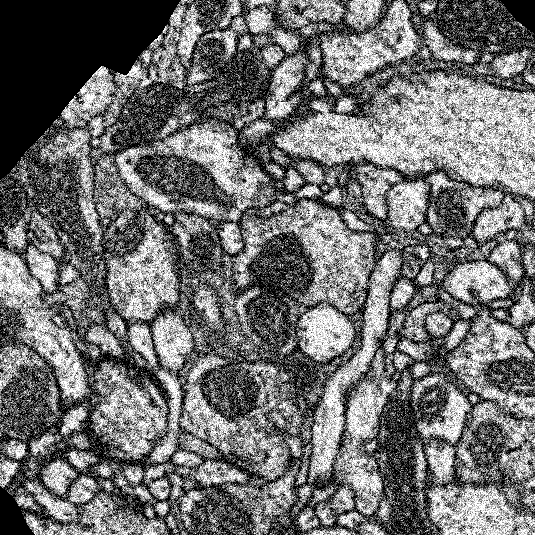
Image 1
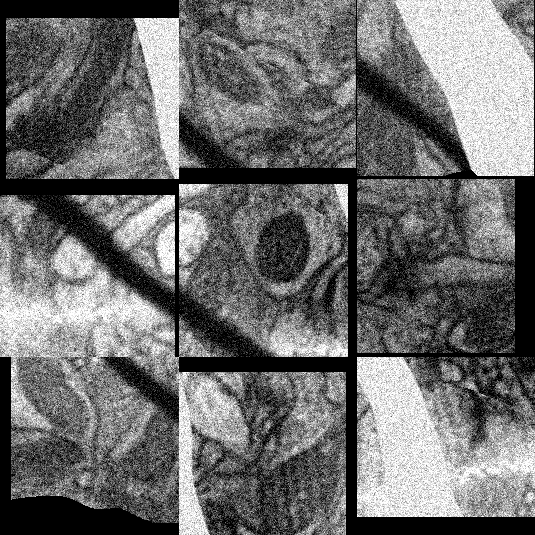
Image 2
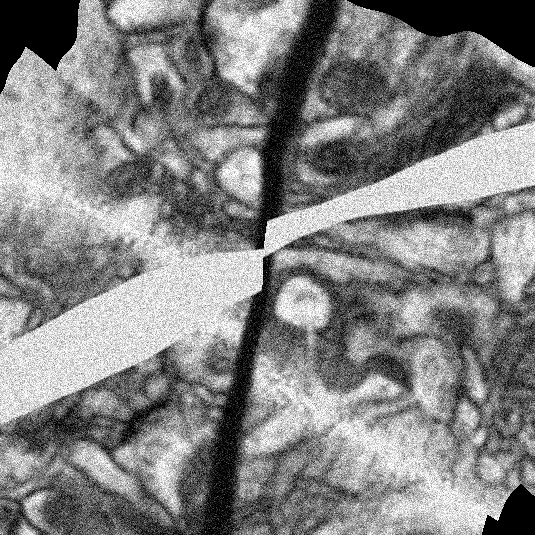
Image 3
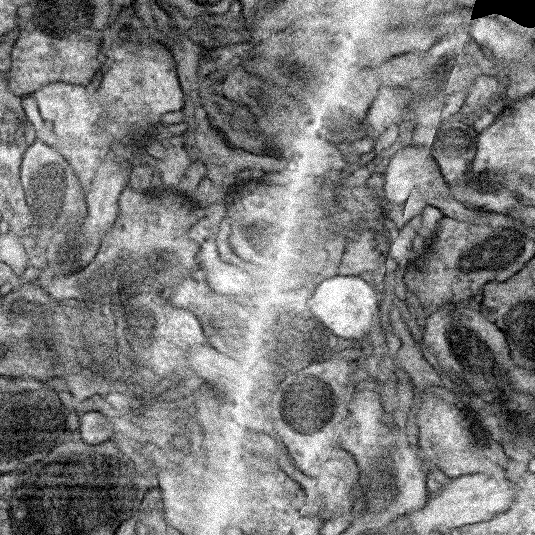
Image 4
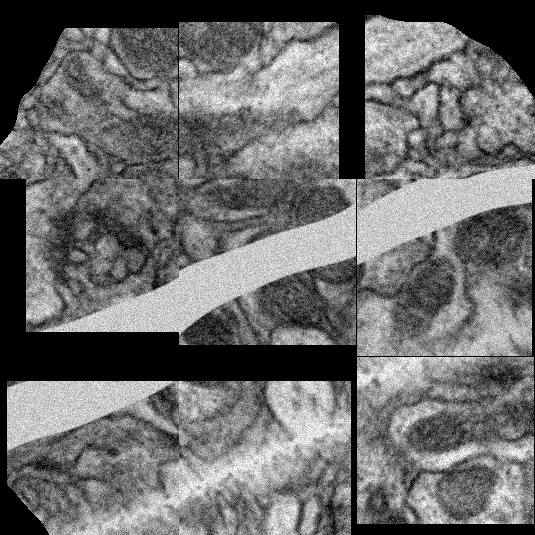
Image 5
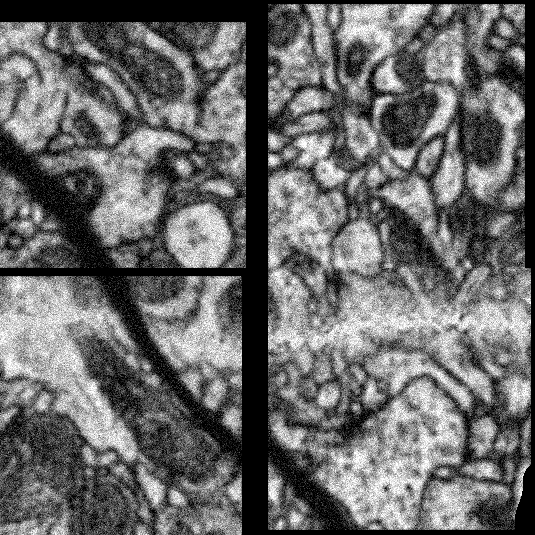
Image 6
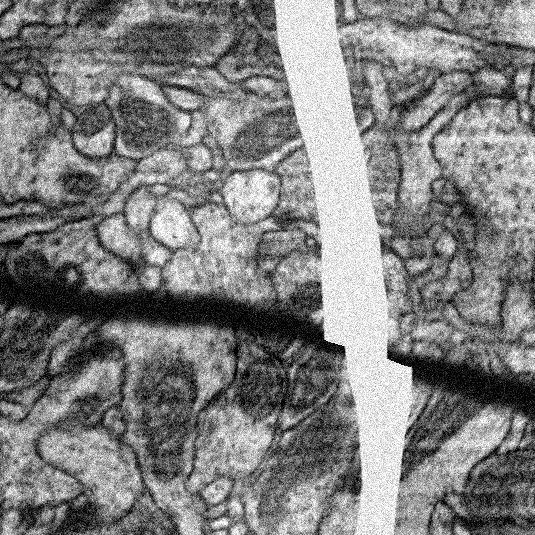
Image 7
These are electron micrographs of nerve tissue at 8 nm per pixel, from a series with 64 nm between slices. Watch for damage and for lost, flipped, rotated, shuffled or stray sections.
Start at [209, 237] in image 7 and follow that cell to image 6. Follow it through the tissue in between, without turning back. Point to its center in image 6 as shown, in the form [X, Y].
[283, 215]

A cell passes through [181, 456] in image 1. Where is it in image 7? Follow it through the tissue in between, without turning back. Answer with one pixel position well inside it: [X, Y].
[236, 511]

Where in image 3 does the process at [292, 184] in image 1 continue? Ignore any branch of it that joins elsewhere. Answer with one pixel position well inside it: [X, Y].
[157, 388]

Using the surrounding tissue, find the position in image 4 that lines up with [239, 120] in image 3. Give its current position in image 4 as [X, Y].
[447, 173]

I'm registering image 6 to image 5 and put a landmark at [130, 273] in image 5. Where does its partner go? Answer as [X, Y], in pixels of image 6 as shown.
[334, 359]

